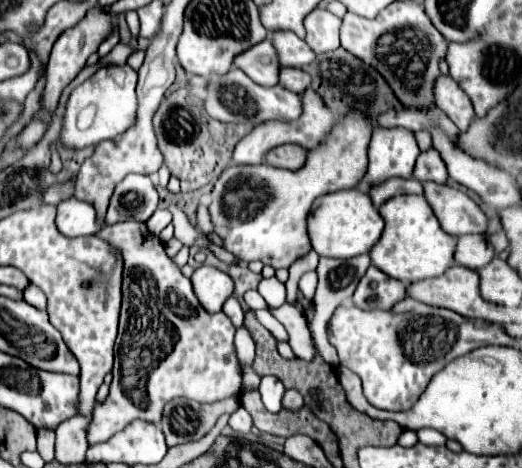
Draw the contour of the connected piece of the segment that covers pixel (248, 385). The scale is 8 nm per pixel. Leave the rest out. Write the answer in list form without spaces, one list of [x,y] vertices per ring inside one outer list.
[[[252,363],[248,365],[242,365],[242,395],[248,393],[248,391],[258,391],[260,389],[260,375],[254,371]]]

